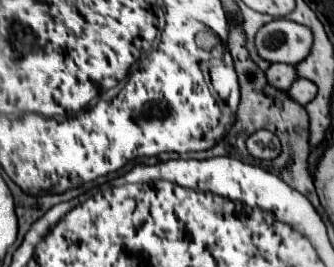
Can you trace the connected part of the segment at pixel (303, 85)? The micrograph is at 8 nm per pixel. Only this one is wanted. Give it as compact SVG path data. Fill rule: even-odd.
M297 79L293 83L293 87L289 89L289 95L293 95L293 99L299 99L299 103L307 105L309 101L315 99L317 85L313 81L309 81L309 79Z

